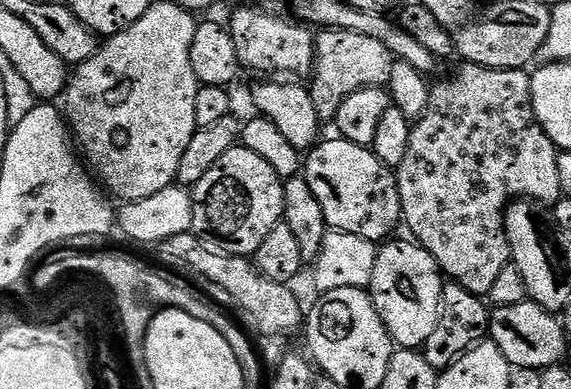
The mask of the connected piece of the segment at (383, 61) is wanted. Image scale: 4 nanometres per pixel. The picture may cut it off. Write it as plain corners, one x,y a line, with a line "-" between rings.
320,30
315,37
315,65
309,79
313,105
320,120
334,120
345,97
349,97
349,93
357,93
357,89
386,88
391,79
392,62
391,50
381,45
381,41
373,41
373,37
365,37
352,31

